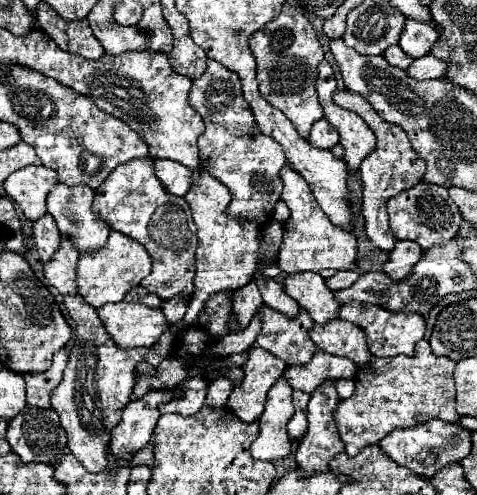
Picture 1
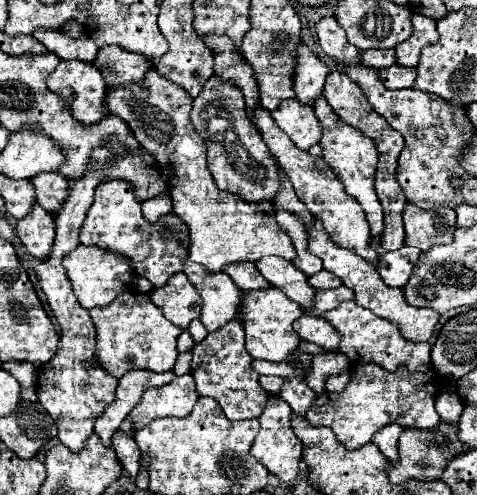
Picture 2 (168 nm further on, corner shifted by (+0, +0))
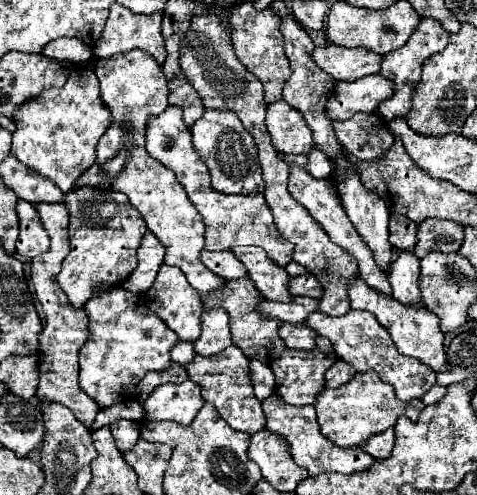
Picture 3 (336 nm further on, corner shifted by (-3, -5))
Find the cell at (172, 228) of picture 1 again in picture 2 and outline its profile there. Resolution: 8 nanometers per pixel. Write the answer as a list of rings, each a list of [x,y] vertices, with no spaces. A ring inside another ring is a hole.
[[[123,180],[105,182],[95,188],[95,200],[79,232],[79,242],[83,246],[99,246],[121,254],[135,266],[135,272],[145,276],[155,288],[165,286],[173,274],[183,270],[183,258],[187,256],[185,240],[187,228],[173,212],[159,218],[157,224],[149,224],[141,214],[141,202],[135,198],[131,184]]]

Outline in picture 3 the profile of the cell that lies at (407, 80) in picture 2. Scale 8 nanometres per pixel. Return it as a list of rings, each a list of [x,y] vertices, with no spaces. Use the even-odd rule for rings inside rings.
[[[382,75],[362,77],[352,83],[338,81],[326,111],[330,119],[344,121],[358,111],[376,111],[382,101],[390,99],[390,93],[394,93],[394,81],[388,81]]]

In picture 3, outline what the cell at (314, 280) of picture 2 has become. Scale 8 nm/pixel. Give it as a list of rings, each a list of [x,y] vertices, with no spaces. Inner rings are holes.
[[[310,273],[308,275],[300,275],[300,277],[294,277],[290,281],[290,291],[294,295],[306,295],[306,297],[314,297],[314,299],[320,299],[322,297],[322,285]]]

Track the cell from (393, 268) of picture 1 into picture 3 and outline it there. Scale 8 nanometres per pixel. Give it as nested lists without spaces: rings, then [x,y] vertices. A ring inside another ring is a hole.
[[[402,251],[396,261],[390,263],[388,281],[392,285],[392,297],[400,303],[422,303],[420,301],[420,259],[412,251]]]

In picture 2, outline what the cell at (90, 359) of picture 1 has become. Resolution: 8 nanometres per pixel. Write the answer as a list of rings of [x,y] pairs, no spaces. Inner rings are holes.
[[[41,260],[35,266],[35,274],[61,328],[55,356],[47,364],[37,368],[37,398],[55,420],[59,428],[59,440],[67,448],[77,452],[83,448],[89,434],[93,434],[97,416],[107,408],[107,404],[113,402],[117,380],[95,360],[95,324],[89,316],[89,310],[85,310],[77,302],[63,264],[51,266],[47,264],[47,260]]]

